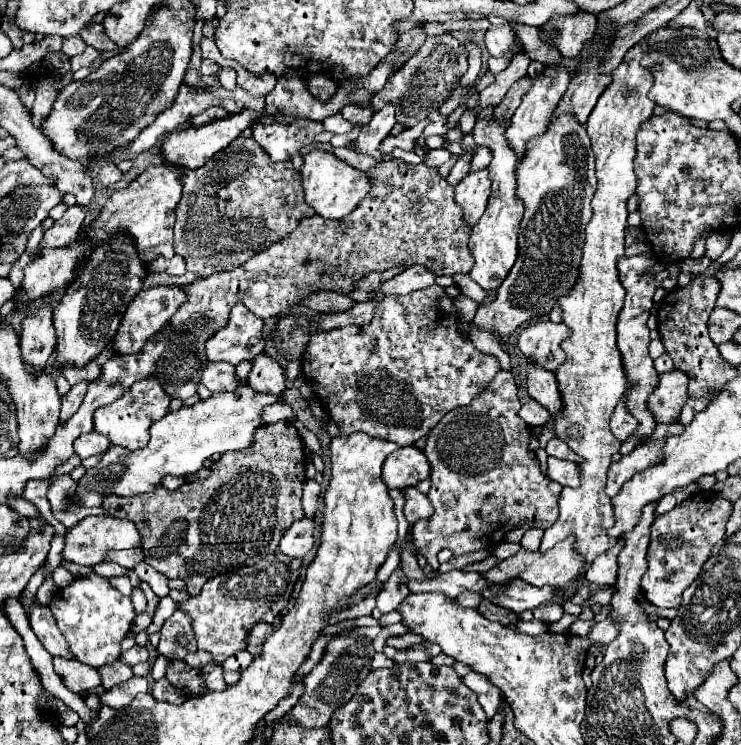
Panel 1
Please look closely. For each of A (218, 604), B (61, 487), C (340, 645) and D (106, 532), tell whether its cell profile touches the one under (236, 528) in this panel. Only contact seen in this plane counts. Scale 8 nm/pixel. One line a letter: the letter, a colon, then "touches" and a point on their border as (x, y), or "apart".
A: touches (231, 570)
B: touches (105, 510)
C: apart
D: touches (132, 523)

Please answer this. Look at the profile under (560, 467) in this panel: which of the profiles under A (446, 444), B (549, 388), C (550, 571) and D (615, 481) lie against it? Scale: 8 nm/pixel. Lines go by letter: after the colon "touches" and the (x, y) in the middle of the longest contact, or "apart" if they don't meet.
A: touches (555, 481)
B: apart
C: apart
D: apart

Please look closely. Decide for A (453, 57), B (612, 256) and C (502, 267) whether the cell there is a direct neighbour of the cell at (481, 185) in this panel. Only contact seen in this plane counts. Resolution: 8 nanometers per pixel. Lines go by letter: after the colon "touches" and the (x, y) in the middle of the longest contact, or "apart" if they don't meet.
A: apart
B: apart
C: touches (487, 199)

